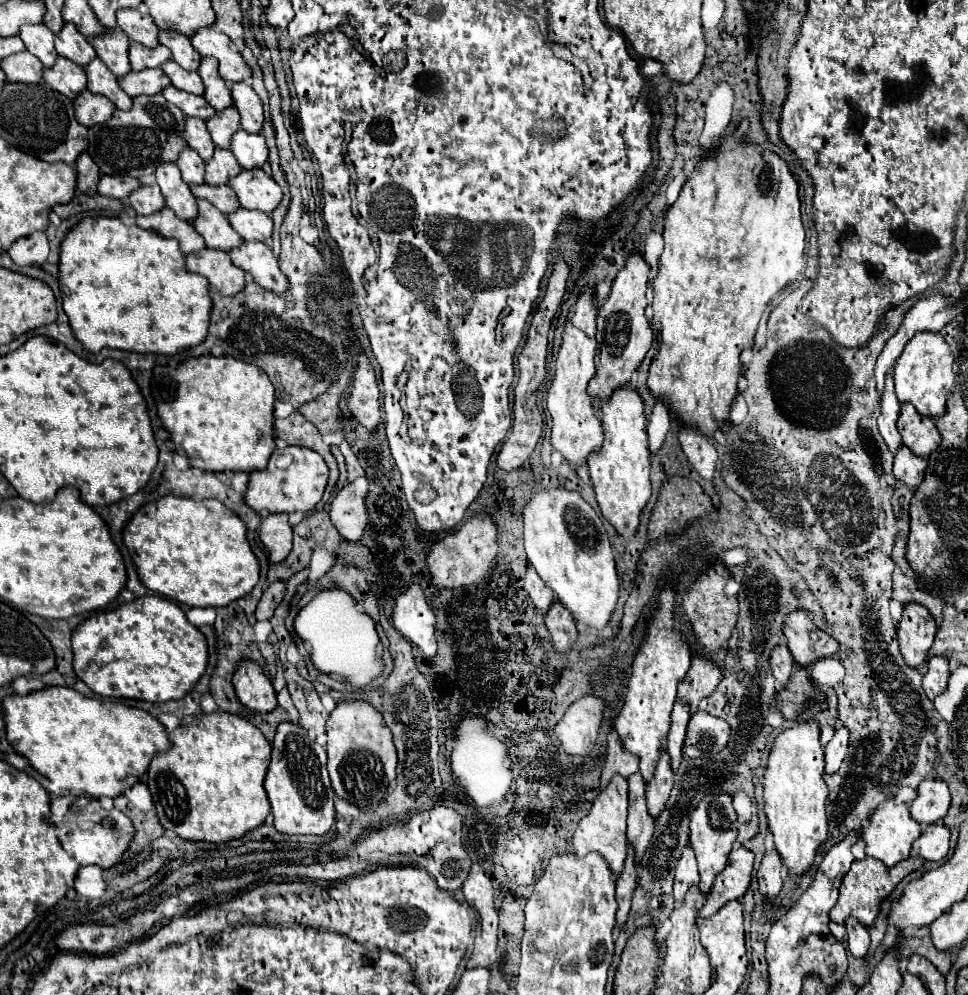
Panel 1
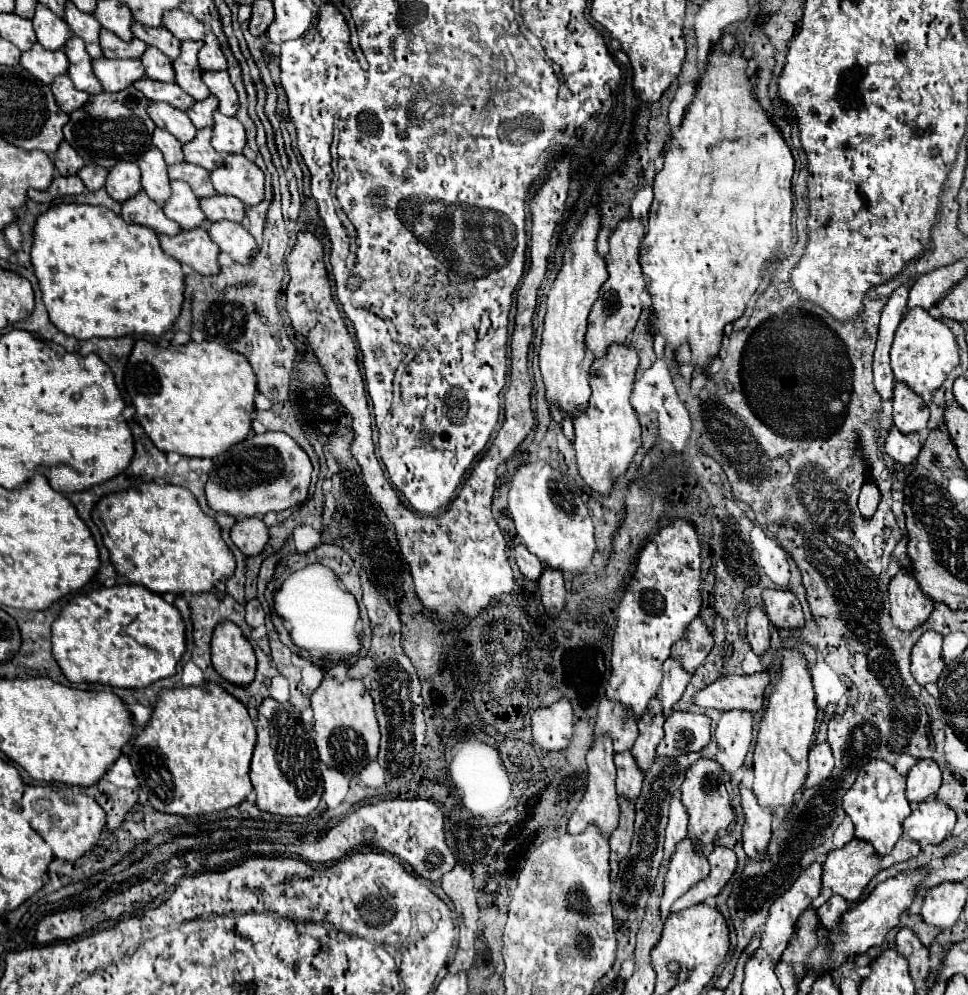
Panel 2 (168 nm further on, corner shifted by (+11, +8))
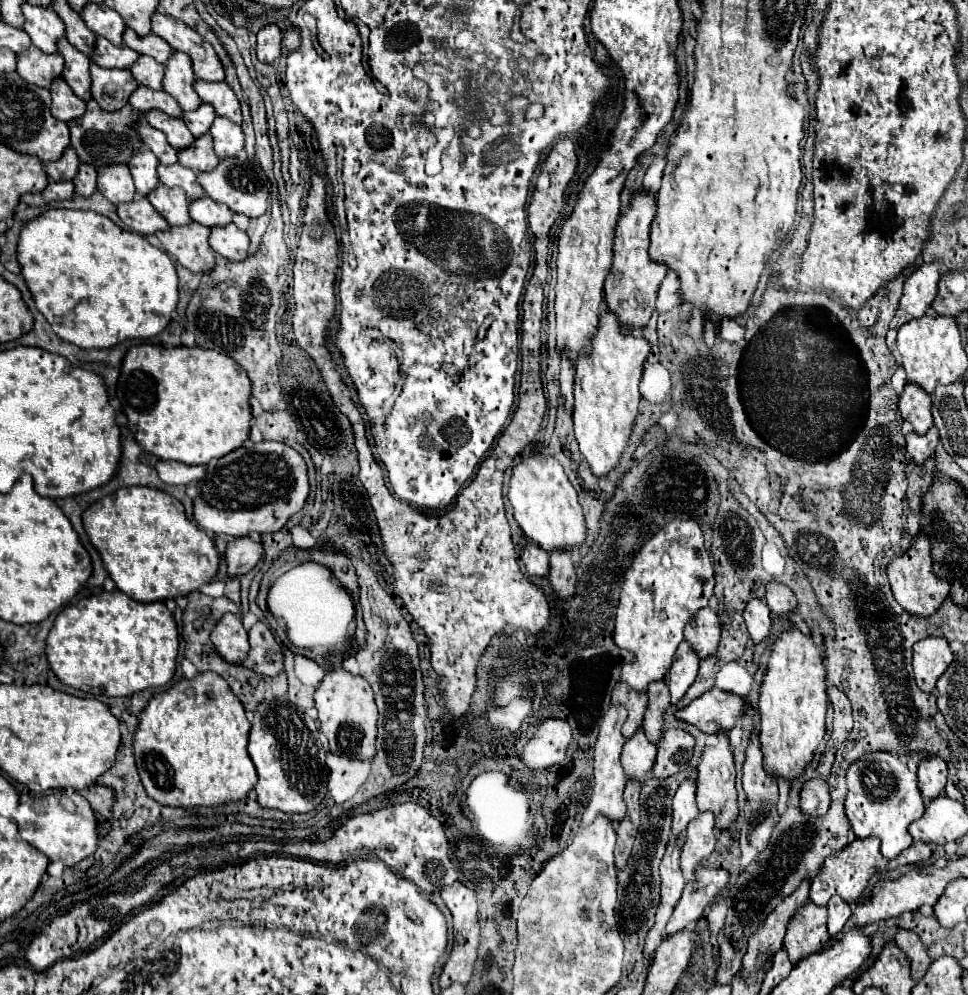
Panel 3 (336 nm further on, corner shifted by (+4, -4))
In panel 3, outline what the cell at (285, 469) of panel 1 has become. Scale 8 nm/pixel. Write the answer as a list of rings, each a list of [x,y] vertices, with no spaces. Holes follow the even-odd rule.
[[[262,441],[254,445],[242,445],[234,449],[232,453],[214,459],[206,465],[206,475],[204,479],[198,481],[200,495],[194,499],[194,519],[198,525],[214,535],[234,535],[242,537],[252,531],[258,531],[260,535],[264,533],[276,533],[280,531],[288,519],[298,513],[310,495],[310,483],[308,483],[308,467],[304,459],[300,457],[298,451],[284,443],[272,443],[272,441]]]

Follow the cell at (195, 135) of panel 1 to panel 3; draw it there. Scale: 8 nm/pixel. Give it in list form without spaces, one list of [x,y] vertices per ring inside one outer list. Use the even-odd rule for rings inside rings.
[[[156,109],[148,111],[144,117],[154,129],[160,129],[162,133],[166,133],[166,137],[168,137],[168,141],[174,149],[180,151],[180,149],[188,149],[188,145],[192,145],[194,137],[192,137],[192,133],[188,133],[188,127],[184,125],[184,119],[170,117],[170,115],[166,115],[162,111],[156,111]]]

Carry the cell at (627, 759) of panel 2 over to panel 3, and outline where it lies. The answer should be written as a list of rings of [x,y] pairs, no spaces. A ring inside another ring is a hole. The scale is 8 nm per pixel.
[[[640,731],[624,743],[620,761],[628,779],[644,781],[646,773],[652,771],[652,765],[656,761],[656,745],[650,743],[646,735]]]

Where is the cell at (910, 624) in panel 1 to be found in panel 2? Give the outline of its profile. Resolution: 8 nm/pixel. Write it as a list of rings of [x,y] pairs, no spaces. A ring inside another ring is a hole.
[[[899,569],[889,583],[889,601],[893,623],[911,631],[927,621],[933,611],[933,601],[921,591],[911,569]]]

